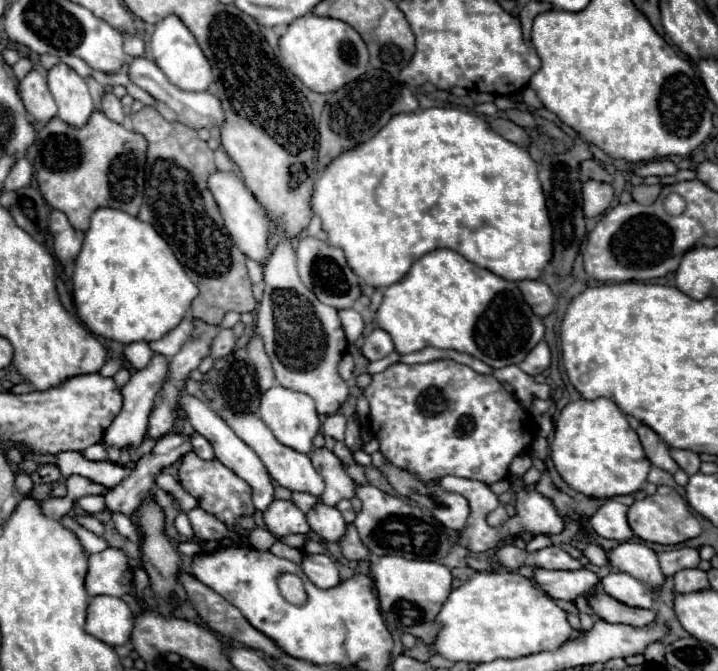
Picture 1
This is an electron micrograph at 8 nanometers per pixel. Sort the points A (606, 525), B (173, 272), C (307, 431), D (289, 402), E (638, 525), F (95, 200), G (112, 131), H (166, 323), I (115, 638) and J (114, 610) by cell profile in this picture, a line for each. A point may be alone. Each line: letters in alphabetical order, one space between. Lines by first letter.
A
B H
C D
E
F G
I J

